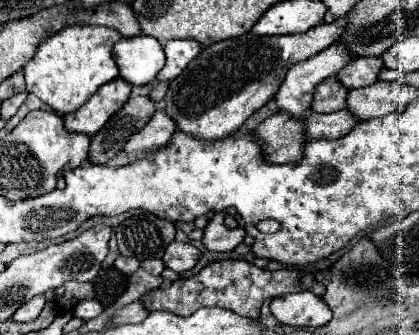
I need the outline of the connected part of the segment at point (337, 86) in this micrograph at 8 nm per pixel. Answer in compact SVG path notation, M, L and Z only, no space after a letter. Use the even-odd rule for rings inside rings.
M328 77L316 87L312 111L314 113L340 111L346 107L346 97L348 97L348 89L344 89L344 85L338 81L338 77Z

